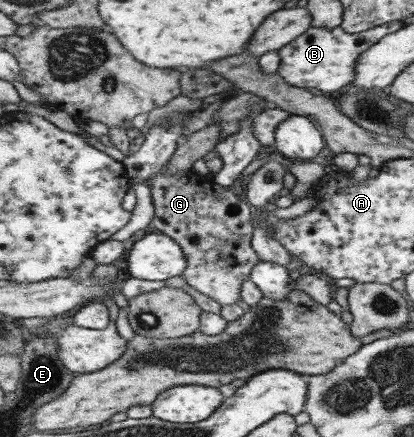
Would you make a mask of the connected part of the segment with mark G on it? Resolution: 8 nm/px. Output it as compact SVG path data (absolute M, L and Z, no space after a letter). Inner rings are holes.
M167 164L151 179L152 198L155 204L152 224L158 232L167 234L182 246L185 256L188 257L188 268L184 273L188 285L218 301L222 306L235 305L239 299L242 299L243 283L250 279L253 267L259 265L260 257L251 247L251 237L255 231L255 227L251 225L253 207L239 194L233 192L233 189L216 182L215 178L191 171L184 175L182 173L170 175L165 167Z

